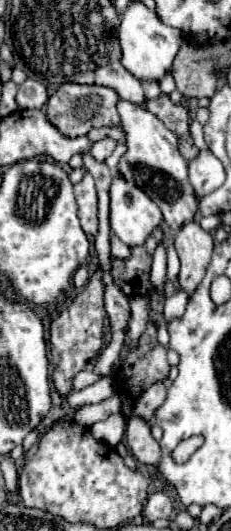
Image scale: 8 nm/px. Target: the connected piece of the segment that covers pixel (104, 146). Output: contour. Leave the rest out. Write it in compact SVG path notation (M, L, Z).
M103 139L103 141L97 141L93 147L91 147L91 151L89 151L89 155L95 159L95 161L99 161L99 163L103 163L111 153L113 153L113 149L115 149L115 141L113 139Z

